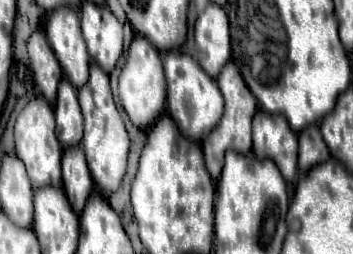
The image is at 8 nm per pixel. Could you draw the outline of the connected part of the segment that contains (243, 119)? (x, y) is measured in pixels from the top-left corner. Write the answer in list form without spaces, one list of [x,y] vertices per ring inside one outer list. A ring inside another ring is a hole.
[[[234,61],[226,63],[226,67],[222,67],[222,75],[218,75],[218,87],[224,95],[224,115],[218,121],[218,125],[208,133],[208,137],[202,141],[202,149],[204,149],[204,159],[206,159],[206,169],[210,171],[210,175],[214,179],[220,177],[222,171],[222,163],[224,163],[224,153],[228,149],[234,149],[238,153],[250,153],[252,149],[252,115],[256,113],[256,99],[250,93],[250,89],[246,87],[238,67],[234,65]]]

